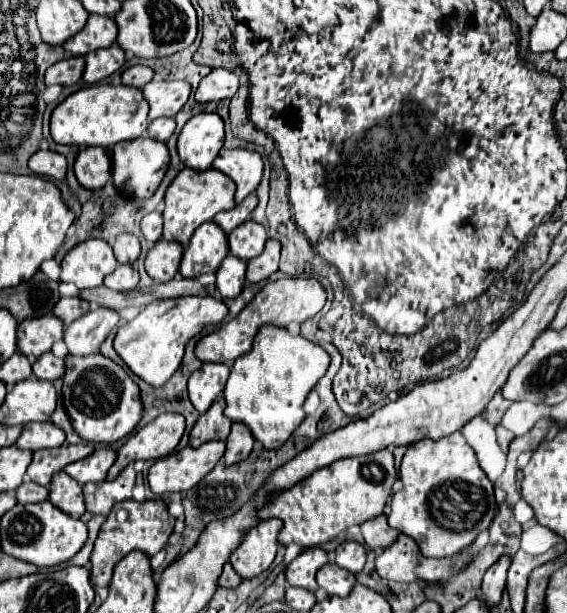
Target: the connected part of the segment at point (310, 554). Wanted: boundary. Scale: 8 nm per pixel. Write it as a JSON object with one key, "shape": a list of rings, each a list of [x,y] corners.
{"shape":[[[320,547],[304,549],[288,567],[286,567],[286,581],[292,587],[302,587],[306,591],[318,591],[316,573],[320,567],[328,565],[328,553]]]}

